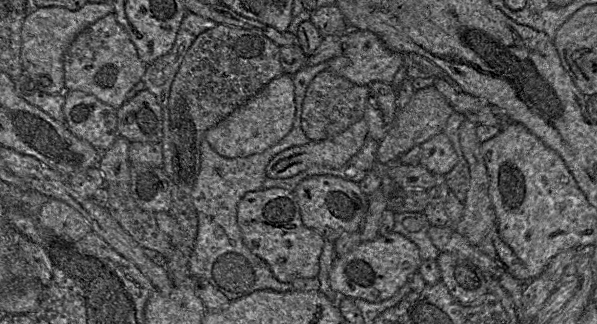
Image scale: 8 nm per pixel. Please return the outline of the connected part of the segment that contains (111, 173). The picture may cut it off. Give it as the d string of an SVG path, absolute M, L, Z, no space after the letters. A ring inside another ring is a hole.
M118 136L109 149L102 151L97 167L103 174L105 183L129 183L129 146L130 142L126 138Z

